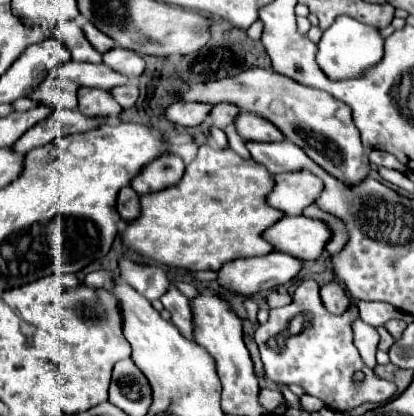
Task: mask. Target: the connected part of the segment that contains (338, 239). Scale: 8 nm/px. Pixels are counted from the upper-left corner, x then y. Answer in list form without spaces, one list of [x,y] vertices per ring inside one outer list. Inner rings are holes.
[[[328,214],[328,216],[330,216],[328,222],[334,226],[334,230],[332,230],[332,240],[328,242],[326,250],[328,250],[330,256],[336,256],[348,242],[348,230],[346,230],[346,226],[344,226],[344,222],[340,218],[336,218],[334,214]]]

